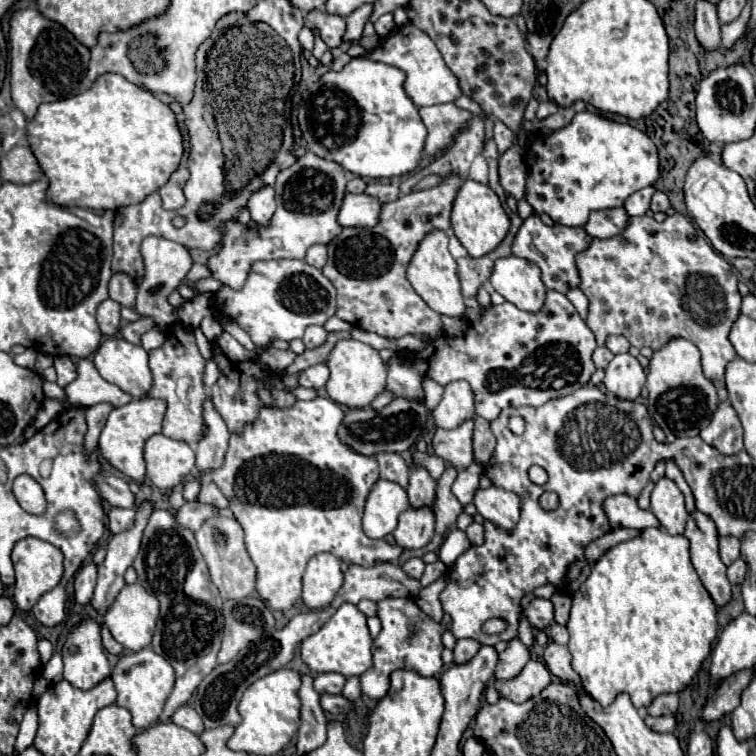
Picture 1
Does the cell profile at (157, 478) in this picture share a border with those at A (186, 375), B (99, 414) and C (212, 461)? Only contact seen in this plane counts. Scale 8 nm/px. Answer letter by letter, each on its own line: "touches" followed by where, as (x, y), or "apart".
A: touches (176, 439)
B: apart
C: touches (195, 458)

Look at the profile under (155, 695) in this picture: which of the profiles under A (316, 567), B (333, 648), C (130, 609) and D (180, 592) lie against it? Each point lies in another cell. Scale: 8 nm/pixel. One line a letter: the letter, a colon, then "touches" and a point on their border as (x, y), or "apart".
A: apart
B: apart
C: touches (138, 650)
D: touches (174, 681)

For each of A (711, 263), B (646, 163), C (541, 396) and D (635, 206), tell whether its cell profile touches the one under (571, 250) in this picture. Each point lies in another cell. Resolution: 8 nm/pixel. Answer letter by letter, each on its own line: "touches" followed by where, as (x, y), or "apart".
A: touches (576, 263)
B: touches (568, 225)
C: touches (557, 291)
D: apart

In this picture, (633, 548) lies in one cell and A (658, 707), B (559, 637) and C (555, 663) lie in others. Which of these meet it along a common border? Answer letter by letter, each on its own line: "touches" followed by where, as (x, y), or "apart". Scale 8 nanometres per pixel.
A: touches (661, 694)
B: touches (568, 635)
C: touches (572, 665)

